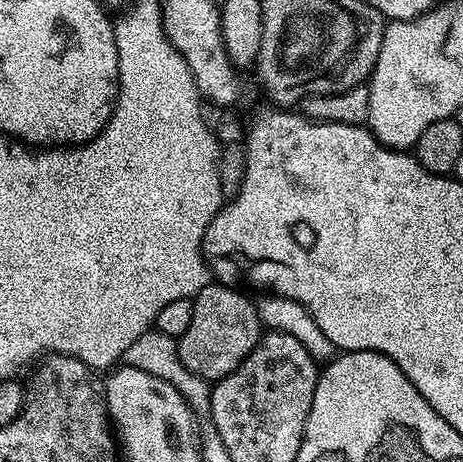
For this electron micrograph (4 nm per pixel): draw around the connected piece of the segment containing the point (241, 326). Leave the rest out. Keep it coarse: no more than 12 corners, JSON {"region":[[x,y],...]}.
{"region":[[230,283],[192,299],[177,338],[184,367],[209,383],[236,371],[264,332]]}

